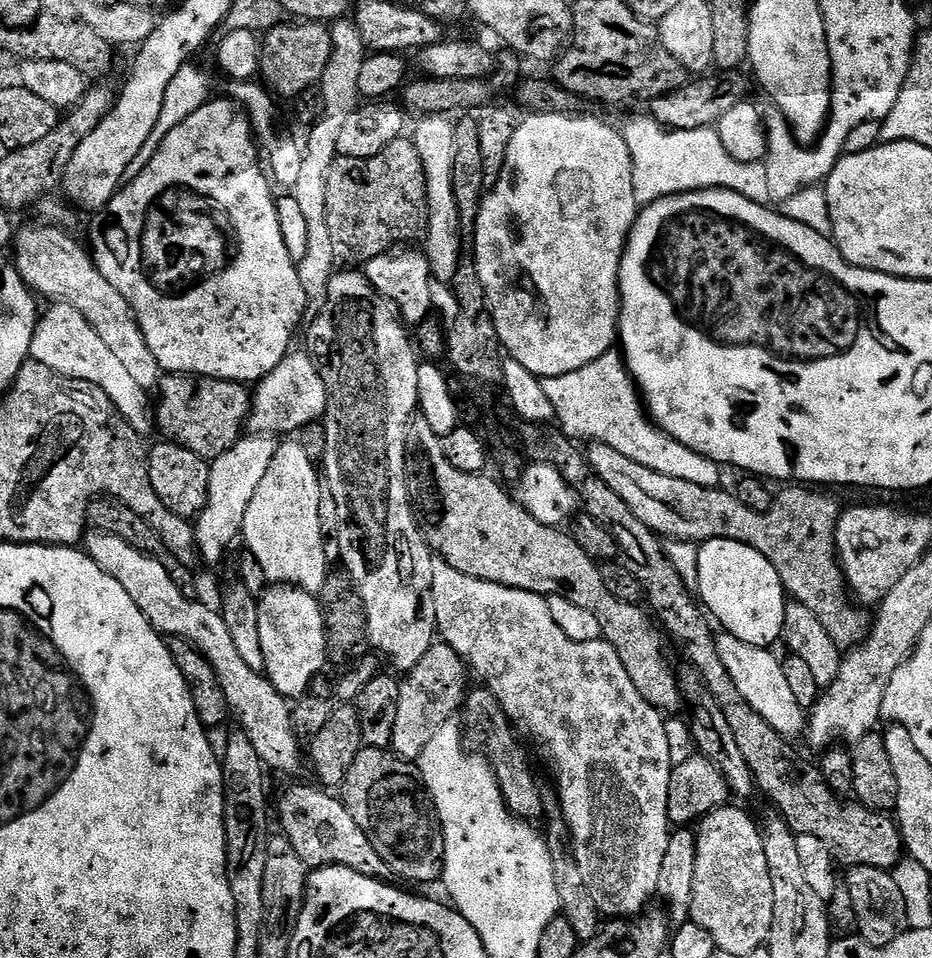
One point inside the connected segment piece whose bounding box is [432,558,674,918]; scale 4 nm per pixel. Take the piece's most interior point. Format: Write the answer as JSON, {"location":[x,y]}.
{"location":[610,750]}

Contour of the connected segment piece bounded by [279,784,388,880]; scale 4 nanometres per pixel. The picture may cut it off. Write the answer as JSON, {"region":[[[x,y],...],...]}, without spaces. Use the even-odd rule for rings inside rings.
{"region":[[[296,784],[284,792],[280,800],[279,831],[294,846],[298,858],[309,870],[329,868],[330,866],[346,866],[350,870],[358,870],[378,880],[382,870],[388,870],[386,862],[382,862],[382,854],[374,850],[370,838],[354,822],[354,814],[344,805],[343,799],[323,787],[311,788],[308,784]]]}

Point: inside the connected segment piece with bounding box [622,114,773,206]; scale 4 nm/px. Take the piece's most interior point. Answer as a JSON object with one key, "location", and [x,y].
{"location":[666,163]}

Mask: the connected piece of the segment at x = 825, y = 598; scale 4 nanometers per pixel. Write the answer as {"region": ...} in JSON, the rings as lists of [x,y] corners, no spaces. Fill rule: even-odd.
{"region":[[[592,442],[587,445],[586,455],[592,475],[602,478],[657,536],[689,542],[726,538],[754,546],[754,550],[778,570],[785,593],[795,603],[804,604],[806,610],[818,614],[818,622],[826,626],[826,634],[834,638],[840,649],[855,650],[867,640],[872,620],[863,607],[854,603],[836,554],[835,535],[842,505],[827,496],[824,493],[827,491],[788,486],[777,495],[776,505],[770,511],[755,512],[750,506],[742,506],[731,491],[724,492],[723,487],[694,486],[694,482],[682,482],[682,478],[666,478],[666,474],[658,474],[658,470],[650,470],[626,458],[626,454],[614,450],[614,446]]]}

